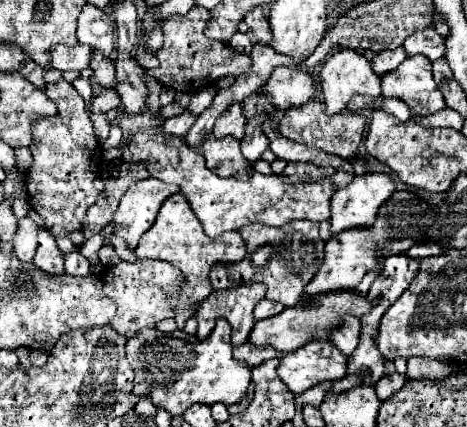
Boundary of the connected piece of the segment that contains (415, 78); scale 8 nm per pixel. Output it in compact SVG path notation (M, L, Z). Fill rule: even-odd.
M424 55L408 57L398 69L382 77L382 95L402 99L414 117L446 109L444 97L432 79L432 63Z

